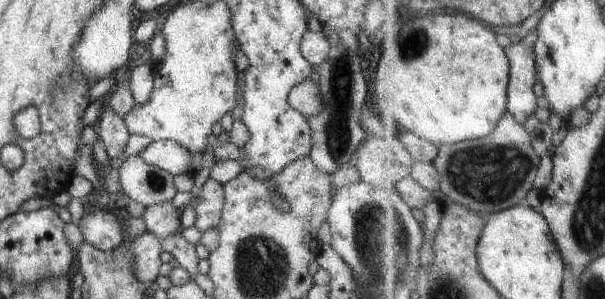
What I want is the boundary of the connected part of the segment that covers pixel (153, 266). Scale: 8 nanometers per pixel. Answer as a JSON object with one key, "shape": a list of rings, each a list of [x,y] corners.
{"shape":[[[148,230],[136,236],[131,243],[131,252],[135,261],[136,277],[146,283],[155,281],[160,275],[160,265],[163,261],[161,240]]]}

